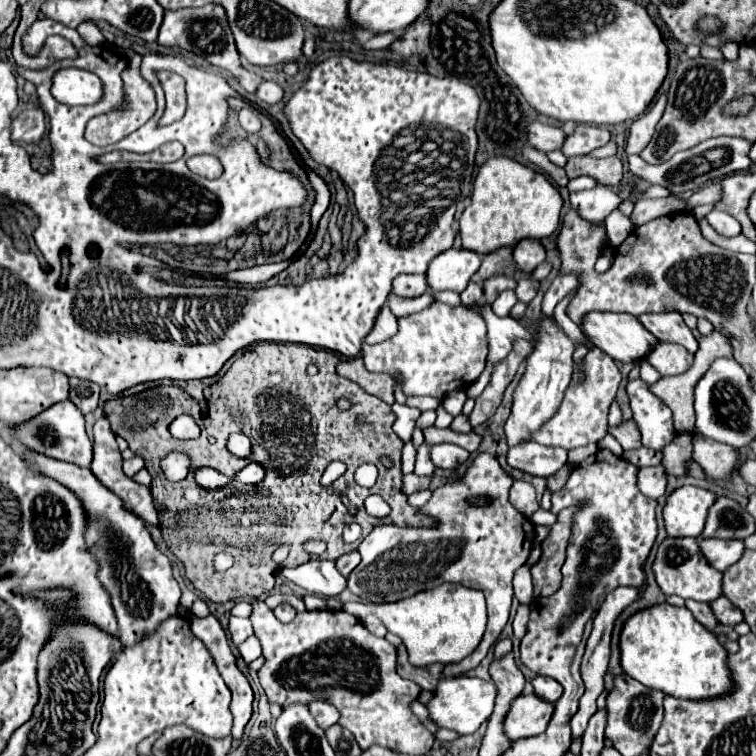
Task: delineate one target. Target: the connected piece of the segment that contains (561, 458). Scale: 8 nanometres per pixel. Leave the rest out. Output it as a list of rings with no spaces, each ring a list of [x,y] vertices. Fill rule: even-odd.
[[[522,441],[508,451],[508,465],[538,477],[550,477],[566,463],[566,449],[538,445],[536,441]]]

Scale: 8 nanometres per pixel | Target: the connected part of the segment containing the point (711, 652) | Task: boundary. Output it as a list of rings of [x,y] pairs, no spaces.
[[[662,603],[632,615],[622,629],[620,649],[626,675],[664,695],[696,701],[718,697],[718,693],[726,693],[734,685],[730,669],[726,669],[728,651],[712,631],[694,621],[694,615],[686,607]]]

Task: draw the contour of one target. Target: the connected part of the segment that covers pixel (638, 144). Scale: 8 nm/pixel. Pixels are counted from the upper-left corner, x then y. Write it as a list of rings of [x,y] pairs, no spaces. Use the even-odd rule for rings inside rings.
[[[656,97],[654,103],[650,105],[650,109],[632,123],[630,137],[626,143],[626,155],[640,155],[642,149],[650,143],[650,139],[656,131],[656,125],[664,113],[664,107],[666,107],[666,97]]]

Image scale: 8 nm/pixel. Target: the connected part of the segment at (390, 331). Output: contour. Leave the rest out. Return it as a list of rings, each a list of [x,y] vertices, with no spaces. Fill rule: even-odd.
[[[384,305],[374,323],[374,329],[366,337],[366,343],[380,343],[380,341],[388,339],[390,335],[394,335],[396,331],[398,331],[398,317],[390,311],[388,305]]]

